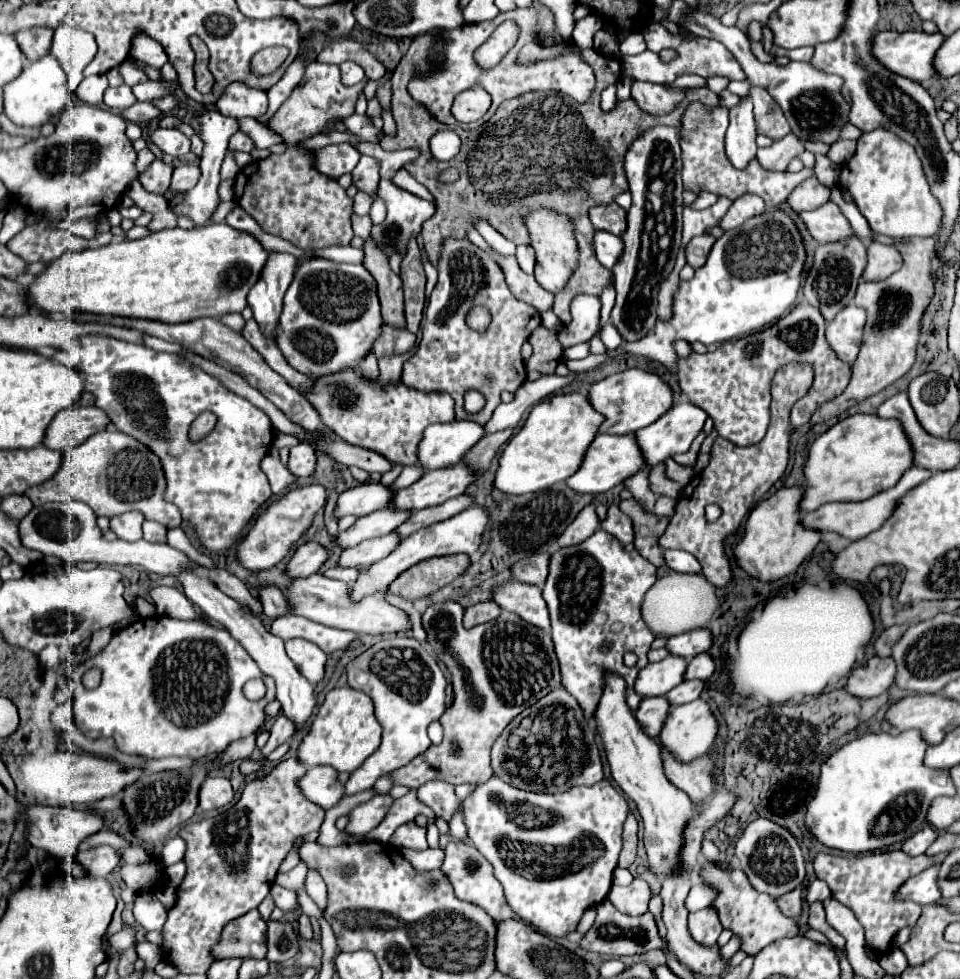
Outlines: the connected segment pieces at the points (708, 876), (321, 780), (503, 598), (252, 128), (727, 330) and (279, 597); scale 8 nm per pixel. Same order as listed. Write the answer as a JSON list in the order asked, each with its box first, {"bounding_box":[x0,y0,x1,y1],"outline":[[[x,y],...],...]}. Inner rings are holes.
[{"bounding_box":[700,860,800,956],"outline":[[[706,860],[700,866],[700,878],[704,884],[708,884],[710,888],[714,888],[718,892],[714,902],[710,904],[710,908],[716,910],[720,924],[742,940],[740,950],[744,950],[748,956],[758,954],[764,946],[768,946],[780,938],[786,938],[786,936],[792,938],[792,936],[800,934],[798,922],[782,916],[782,912],[780,912],[780,922],[774,922],[774,900],[766,894],[754,892],[754,888],[750,888],[750,882],[746,880],[746,874],[740,868],[730,870],[726,864],[714,864],[714,862]]]},{"bounding_box":[300,766,344,810],"outline":[[[314,766],[300,780],[300,788],[308,800],[324,810],[336,806],[344,798],[344,784],[338,780],[338,770],[330,766]]]},{"bounding_box":[492,580,550,632],"outline":[[[508,580],[508,582],[492,588],[492,598],[496,600],[496,604],[500,608],[504,608],[508,612],[516,612],[528,624],[546,628],[546,632],[550,630],[548,608],[542,598],[542,590],[538,586]]]},{"bounding_box":[240,120,282,148],"outline":[[[240,120],[240,124],[242,124],[240,130],[250,134],[250,138],[254,138],[256,148],[270,148],[274,144],[282,144],[282,136],[266,126],[262,126],[258,120]]]},{"bounding_box":[612,210,804,374],"outline":[[[766,210],[764,214],[750,218],[740,228],[728,230],[716,240],[708,262],[704,268],[696,270],[692,280],[680,280],[678,290],[672,294],[672,316],[668,320],[658,318],[644,338],[618,346],[612,352],[612,358],[626,352],[658,362],[672,374],[678,374],[676,340],[688,344],[702,342],[708,346],[750,336],[760,328],[774,324],[796,304],[802,286],[800,274],[804,258],[804,244],[798,228],[786,212]]]},{"bounding_box":[258,584,288,616],"outline":[[[266,584],[260,588],[258,594],[260,602],[262,602],[262,610],[266,616],[286,616],[288,614],[288,606],[286,606],[286,598],[282,594],[282,590],[276,584]]]}]

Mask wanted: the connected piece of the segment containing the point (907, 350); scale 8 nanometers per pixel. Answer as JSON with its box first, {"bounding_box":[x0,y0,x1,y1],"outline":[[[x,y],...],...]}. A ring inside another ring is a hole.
{"bounding_box":[810,236,932,424],"outline":[[[912,236],[902,242],[896,242],[894,248],[902,252],[902,268],[894,272],[890,278],[886,278],[880,284],[866,284],[860,282],[856,290],[854,304],[864,308],[868,312],[866,332],[864,332],[864,344],[862,350],[852,364],[852,380],[846,386],[846,390],[830,400],[824,402],[810,418],[810,424],[826,422],[842,412],[846,412],[850,406],[882,392],[886,386],[902,378],[914,364],[916,358],[916,344],[920,336],[920,322],[926,312],[926,306],[932,296],[932,238],[920,238]]]}

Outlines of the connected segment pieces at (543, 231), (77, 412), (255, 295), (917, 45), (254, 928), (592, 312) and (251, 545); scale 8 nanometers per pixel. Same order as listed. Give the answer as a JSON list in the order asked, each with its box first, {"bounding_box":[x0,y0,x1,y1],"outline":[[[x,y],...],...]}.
[{"bounding_box":[524,210,578,294],"outline":[[[552,210],[530,212],[524,222],[526,222],[530,238],[532,238],[532,248],[536,250],[536,272],[534,272],[534,276],[544,290],[554,294],[554,292],[562,290],[562,286],[564,286],[566,278],[570,278],[570,272],[574,270],[574,264],[578,258],[574,228],[572,228],[568,216],[556,214]]]},{"bounding_box":[42,406,110,452],"outline":[[[70,406],[54,416],[52,424],[46,428],[46,436],[42,444],[46,448],[54,448],[64,452],[66,448],[74,448],[82,444],[94,432],[104,430],[110,424],[108,416],[94,406]]]},{"bounding_box":[248,252,296,340],"outline":[[[270,252],[258,282],[252,286],[252,290],[248,294],[248,306],[254,312],[254,320],[258,320],[258,324],[262,324],[262,332],[266,332],[266,336],[270,336],[272,340],[274,340],[274,328],[278,324],[278,316],[282,312],[282,298],[284,298],[286,288],[290,286],[294,270],[296,270],[296,258],[292,254]]]},{"bounding_box":[872,32,942,82],"outline":[[[876,32],[872,38],[872,56],[892,74],[906,76],[914,82],[924,82],[934,78],[934,52],[942,46],[942,34],[926,34],[926,32]]]},{"bounding_box":[212,910,266,960],"outline":[[[250,910],[246,916],[226,924],[222,940],[212,952],[218,960],[226,956],[264,958],[266,956],[266,922],[258,910]]]},{"bounding_box":[558,296,600,348],"outline":[[[576,296],[570,304],[572,322],[558,332],[562,348],[590,340],[600,332],[600,296]]]},{"bounding_box":[236,484,326,570],"outline":[[[320,484],[296,486],[286,496],[272,502],[268,506],[268,510],[254,522],[254,526],[250,528],[246,538],[236,546],[240,564],[248,570],[264,570],[264,568],[270,568],[276,562],[280,562],[288,554],[290,546],[306,532],[314,514],[320,508],[324,508],[324,504],[326,504],[326,488]]]}]

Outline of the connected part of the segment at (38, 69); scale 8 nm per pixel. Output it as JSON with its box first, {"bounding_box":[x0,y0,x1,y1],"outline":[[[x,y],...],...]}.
{"bounding_box":[4,54,70,128],"outline":[[[48,54],[42,60],[28,64],[22,70],[22,74],[4,88],[4,114],[16,126],[40,128],[46,122],[50,122],[54,116],[62,114],[68,100],[70,100],[70,90],[66,84],[66,74],[62,72],[58,60],[54,60],[54,56]]]}

